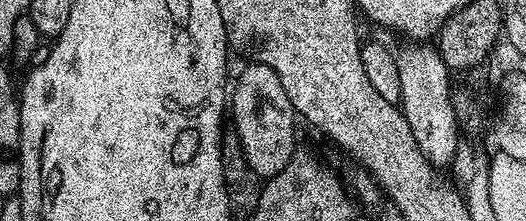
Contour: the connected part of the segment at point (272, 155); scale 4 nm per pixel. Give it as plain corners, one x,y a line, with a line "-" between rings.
252,62
237,78
235,75
230,90
230,122
236,125
234,133
242,144
250,168
262,180
273,178
275,174
282,172
292,155
297,153
298,115
292,109
286,92
282,92
278,76
273,70
266,68
266,64

